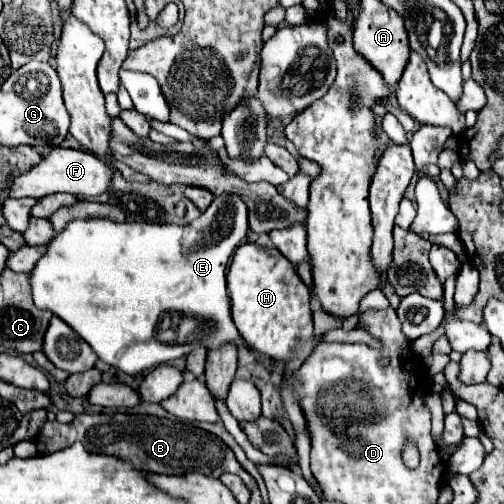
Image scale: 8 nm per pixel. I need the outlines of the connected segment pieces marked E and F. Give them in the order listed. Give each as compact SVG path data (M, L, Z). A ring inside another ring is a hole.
M221 195L221 197L215 197L213 203L209 205L207 211L201 213L199 219L191 221L189 225L175 225L175 223L157 223L150 221L142 222L113 222L109 219L73 219L65 225L65 231L57 233L49 243L47 243L47 251L45 255L37 261L37 265L33 267L31 271L31 277L29 277L29 283L31 283L31 291L33 291L33 301L39 309L47 309L51 311L53 315L57 315L59 319L63 319L77 335L81 335L89 347L97 353L97 357L117 369L121 369L123 373L127 375L135 375L135 373L141 373L145 369L151 369L151 367L157 367L161 363L167 363L167 361L173 361L177 357L183 357L187 355L193 345L165 345L165 343L159 343L157 341L157 325L161 321L161 317L165 313L181 313L185 317L195 317L199 321L205 321L211 325L211 333L215 337L219 337L221 343L235 343L235 345L241 345L243 339L241 335L237 335L237 329L233 327L233 321L231 321L231 311L229 311L229 297L227 297L227 283L225 283L225 267L227 267L227 261L229 257L233 255L233 251L241 245L241 241L245 239L247 235L247 207L245 203L237 197L237 195Z
M55 147L49 155L45 155L35 167L29 171L17 175L11 179L9 185L9 197L33 197L41 199L51 193L71 193L71 195L87 195L95 197L101 195L103 191L109 189L109 179L113 171L109 165L105 165L103 159L95 157L89 151L77 151L77 149L65 149L65 147Z

